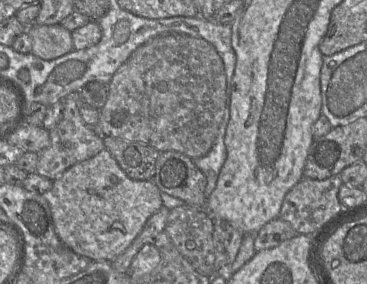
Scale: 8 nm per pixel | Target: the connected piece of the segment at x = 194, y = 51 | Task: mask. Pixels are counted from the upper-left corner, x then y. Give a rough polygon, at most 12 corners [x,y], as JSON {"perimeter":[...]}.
{"perimeter":[[160,35],[116,70],[98,124],[197,159],[228,97],[211,43]]}

